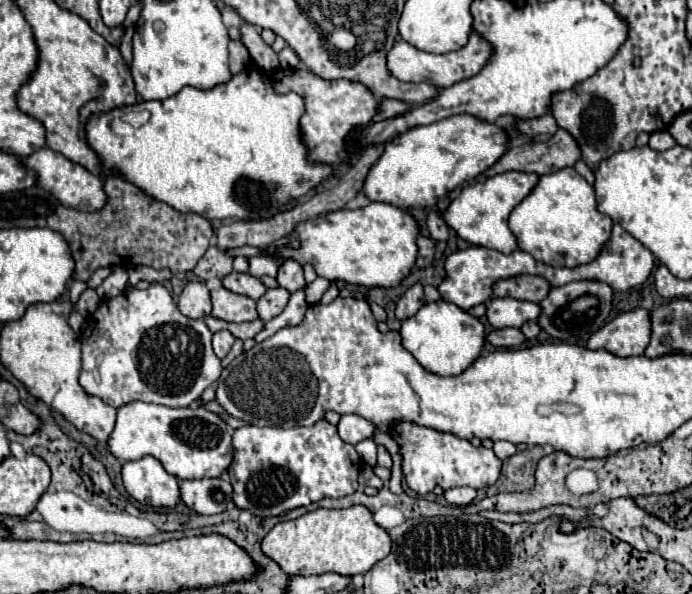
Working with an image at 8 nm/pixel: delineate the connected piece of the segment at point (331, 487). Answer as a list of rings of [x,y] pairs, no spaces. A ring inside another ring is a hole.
[[[321,419],[311,427],[255,427],[245,425],[233,433],[233,463],[229,467],[233,503],[257,517],[281,515],[323,497],[345,497],[357,491],[361,457],[345,443],[337,427]]]

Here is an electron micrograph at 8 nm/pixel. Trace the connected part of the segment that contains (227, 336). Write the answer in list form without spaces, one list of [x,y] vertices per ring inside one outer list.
[[[219,331],[219,333],[215,333],[215,335],[213,335],[213,351],[215,351],[215,355],[217,355],[219,359],[223,359],[223,357],[231,351],[233,343],[235,343],[235,337],[233,337],[229,331]]]

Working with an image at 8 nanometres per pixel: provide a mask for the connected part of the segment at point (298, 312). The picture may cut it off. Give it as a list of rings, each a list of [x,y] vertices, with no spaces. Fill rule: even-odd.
[[[299,289],[299,291],[291,293],[291,299],[289,299],[285,311],[283,311],[281,315],[273,317],[271,321],[267,321],[267,323],[265,323],[265,329],[255,335],[255,341],[261,343],[261,341],[265,341],[267,337],[275,335],[279,329],[301,323],[301,319],[303,319],[303,315],[305,315],[307,307],[309,307],[309,303],[305,301],[305,289]]]

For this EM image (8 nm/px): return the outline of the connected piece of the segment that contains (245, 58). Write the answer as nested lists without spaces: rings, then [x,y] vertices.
[[[229,43],[229,61],[231,61],[231,73],[237,75],[249,65],[251,55],[243,43]]]

